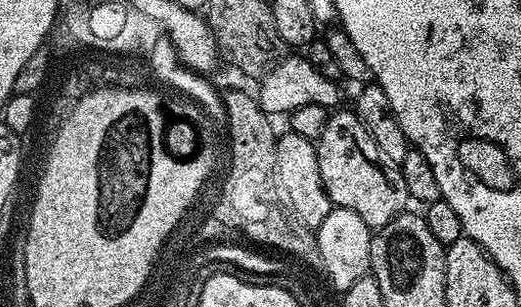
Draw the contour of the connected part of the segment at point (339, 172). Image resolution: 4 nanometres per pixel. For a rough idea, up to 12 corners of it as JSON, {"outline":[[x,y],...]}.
{"outline":[[333,111],[314,142],[335,207],[368,228],[409,207],[399,164],[355,111]]}

